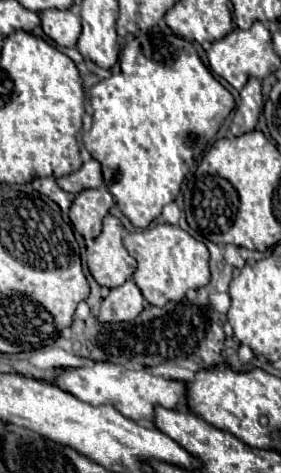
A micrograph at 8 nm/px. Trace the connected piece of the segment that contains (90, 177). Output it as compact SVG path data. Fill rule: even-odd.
M90 159L84 163L78 171L60 177L58 187L64 189L66 193L80 193L84 189L96 189L102 185L102 173L100 173L100 163L96 159Z

